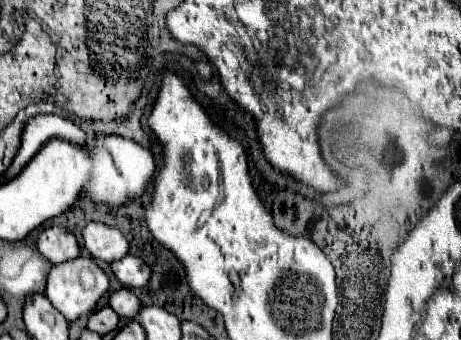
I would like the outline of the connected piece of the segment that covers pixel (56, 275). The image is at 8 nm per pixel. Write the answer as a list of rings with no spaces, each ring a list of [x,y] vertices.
[[[75,257],[71,261],[65,261],[63,265],[55,265],[49,271],[45,295],[69,321],[75,321],[77,317],[93,311],[99,299],[105,293],[109,293],[109,289],[111,289],[111,281],[105,275],[105,271],[95,263],[93,257]]]

